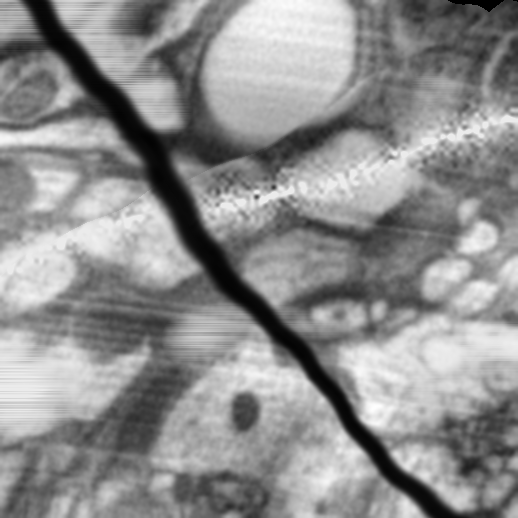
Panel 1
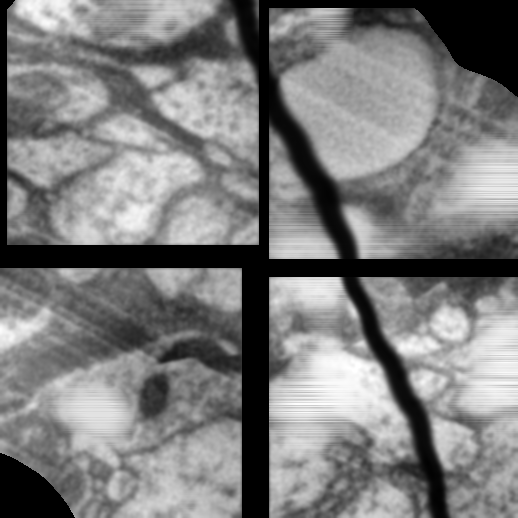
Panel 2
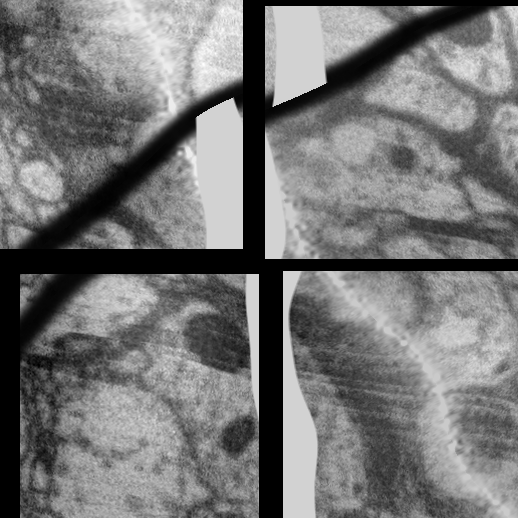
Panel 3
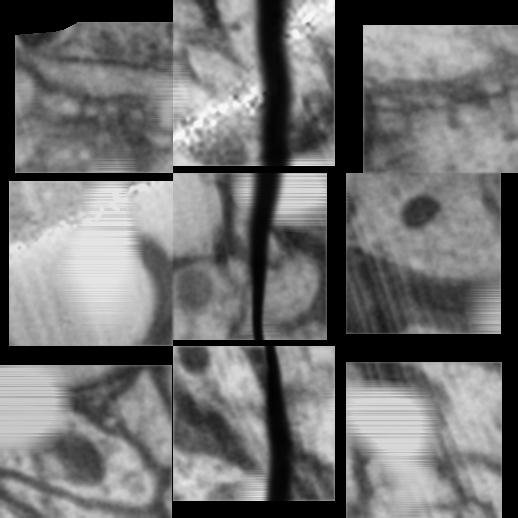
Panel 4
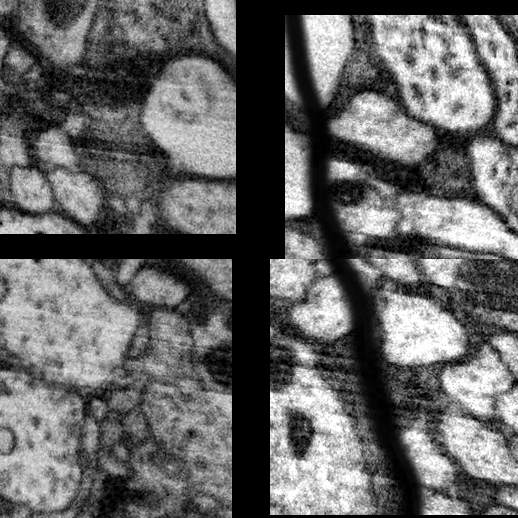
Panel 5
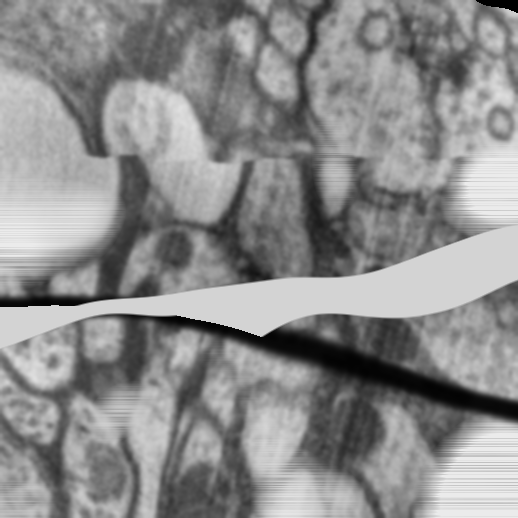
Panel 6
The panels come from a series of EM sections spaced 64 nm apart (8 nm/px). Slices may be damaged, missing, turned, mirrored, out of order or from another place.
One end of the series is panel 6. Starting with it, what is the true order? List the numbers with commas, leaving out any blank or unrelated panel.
6, 5, 1, 4, 3, 2

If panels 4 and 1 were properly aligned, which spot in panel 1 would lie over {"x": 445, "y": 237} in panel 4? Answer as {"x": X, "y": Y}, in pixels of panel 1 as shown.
{"x": 210, "y": 422}

